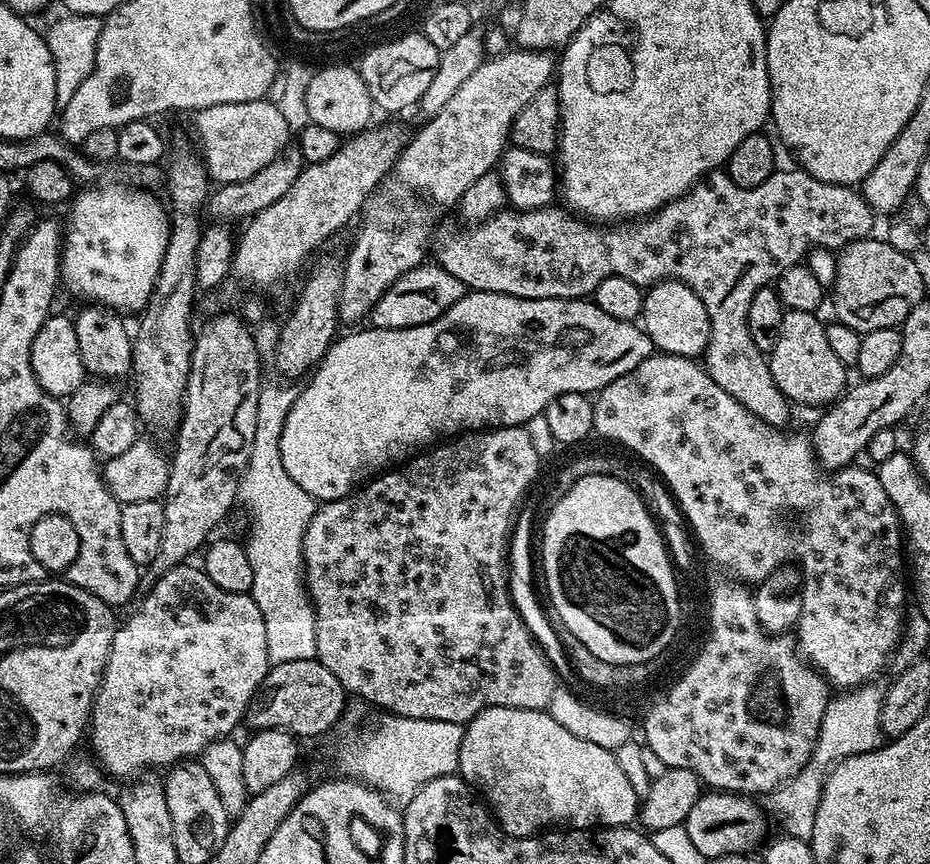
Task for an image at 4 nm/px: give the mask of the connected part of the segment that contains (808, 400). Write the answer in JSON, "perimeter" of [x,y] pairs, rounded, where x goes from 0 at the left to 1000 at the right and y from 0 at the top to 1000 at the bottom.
{"perimeter":[[[844,360],[839,378],[839,390],[832,405],[825,413],[826,427],[837,447],[837,451],[853,469],[896,466],[909,453],[908,431],[910,424],[892,405],[892,396],[888,396],[887,376],[882,375],[877,361]]]}

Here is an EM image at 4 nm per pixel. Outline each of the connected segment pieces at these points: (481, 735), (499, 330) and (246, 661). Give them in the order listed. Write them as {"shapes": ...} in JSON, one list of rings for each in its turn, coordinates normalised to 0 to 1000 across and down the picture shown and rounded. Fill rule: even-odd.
{"shapes":[[[[524,819],[518,822],[512,830],[503,834],[500,841],[492,882],[495,883],[492,890],[495,902],[499,903],[504,912],[515,918],[517,922],[522,921],[519,925],[523,927],[528,943],[546,968],[574,968],[586,961],[597,959],[599,956],[610,956],[615,961],[669,958],[678,955],[686,944],[686,921],[682,917],[682,912],[677,910],[676,902],[670,896],[669,889],[662,880],[661,869],[648,867],[647,863],[641,863],[638,859],[630,859],[626,854],[618,853],[613,845],[609,845],[608,840],[601,839],[589,822],[578,819],[574,822],[565,819]]],[[[504,337],[482,361],[475,362],[471,369],[458,373],[456,376],[445,376],[432,381],[401,377],[394,380],[392,384],[375,383],[378,384],[375,389],[368,390],[369,388],[367,388],[365,392],[354,398],[353,409],[347,412],[342,425],[334,432],[335,441],[319,456],[318,464],[313,464],[308,479],[308,488],[303,493],[303,507],[301,508],[303,539],[308,539],[308,549],[312,549],[312,553],[316,553],[316,558],[320,558],[320,563],[325,563],[325,567],[329,567],[329,572],[333,572],[341,581],[367,578],[372,574],[372,566],[375,561],[388,559],[389,553],[398,553],[412,547],[418,539],[426,539],[438,534],[444,521],[456,521],[461,516],[472,515],[474,512],[500,500],[514,500],[527,495],[557,495],[567,492],[568,487],[582,480],[596,461],[618,454],[640,456],[656,442],[660,442],[660,438],[669,438],[669,433],[682,428],[682,424],[686,424],[686,419],[690,419],[703,410],[701,392],[692,385],[691,378],[687,374],[656,368],[656,363],[652,363],[652,359],[647,359],[632,345],[562,347],[556,343],[545,343],[534,338]]],[[[202,650],[190,654],[189,657],[183,659],[177,667],[162,677],[163,682],[160,683],[159,691],[152,697],[151,705],[134,722],[132,719],[127,731],[127,753],[117,759],[116,770],[112,772],[112,785],[108,789],[108,800],[104,801],[99,817],[97,852],[99,847],[99,856],[103,860],[109,877],[125,898],[133,897],[141,889],[148,888],[149,884],[184,887],[197,877],[214,876],[216,874],[214,870],[227,856],[232,856],[235,852],[252,846],[257,838],[260,838],[267,823],[267,814],[271,811],[272,806],[280,797],[280,791],[284,787],[290,772],[286,752],[286,720],[282,715],[282,706],[277,706],[270,688],[265,685],[252,688],[243,683],[234,683],[234,678],[230,678],[230,674],[226,674],[218,656],[205,657],[204,654],[205,652]]]]}

